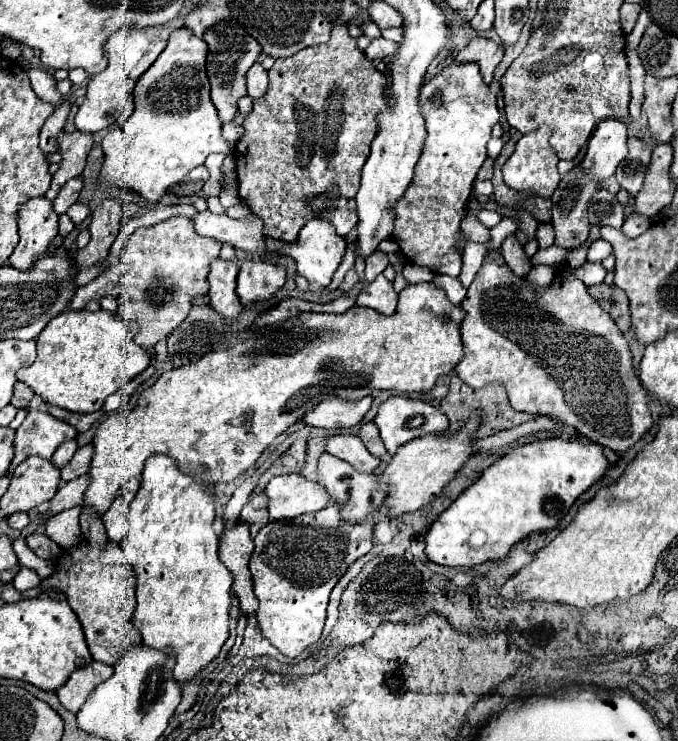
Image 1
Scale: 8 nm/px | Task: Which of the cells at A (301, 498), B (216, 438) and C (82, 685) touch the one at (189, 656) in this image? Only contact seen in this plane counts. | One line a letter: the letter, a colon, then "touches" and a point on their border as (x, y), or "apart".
A: apart
B: touches (178, 466)
C: apart

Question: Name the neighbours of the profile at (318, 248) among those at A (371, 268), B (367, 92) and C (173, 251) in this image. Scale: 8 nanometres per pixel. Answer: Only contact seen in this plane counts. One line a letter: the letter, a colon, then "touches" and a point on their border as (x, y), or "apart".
A: apart
B: touches (303, 226)
C: apart

